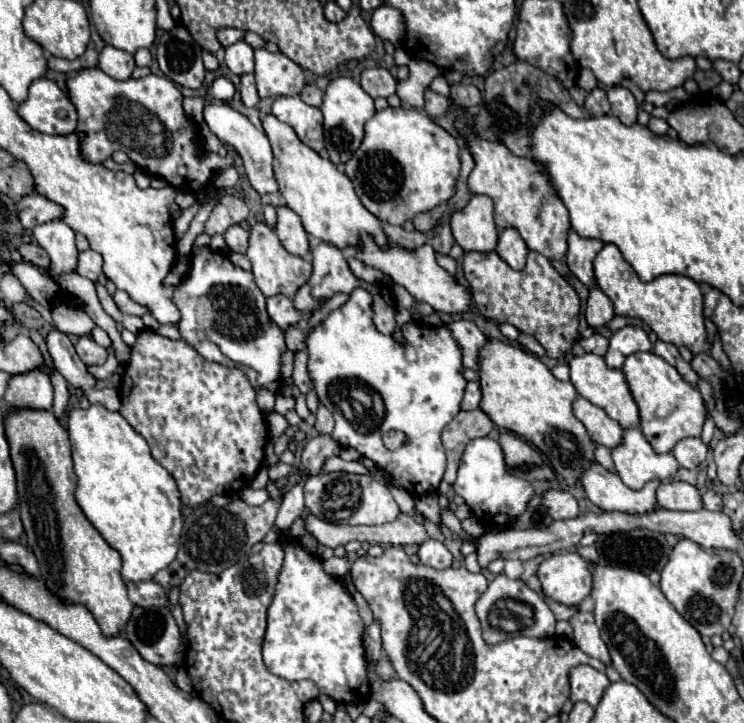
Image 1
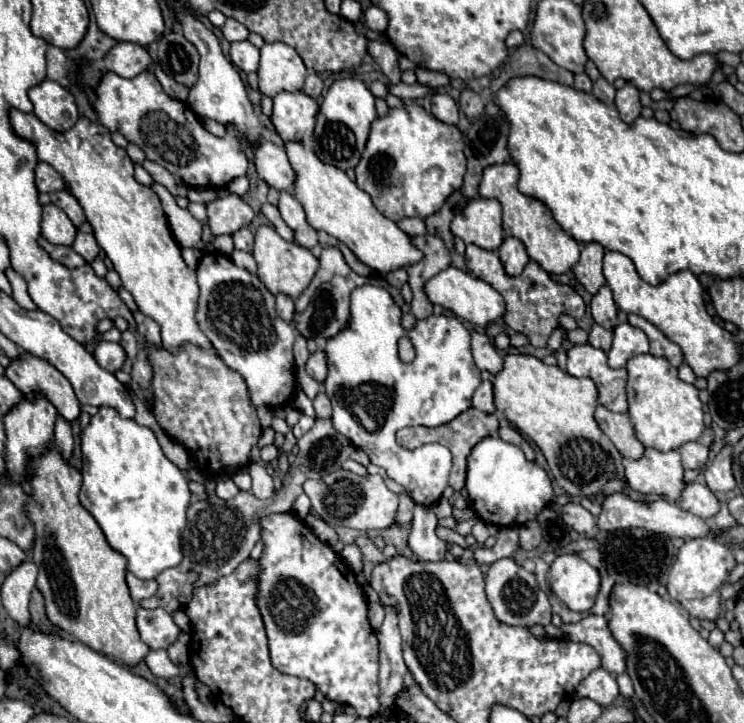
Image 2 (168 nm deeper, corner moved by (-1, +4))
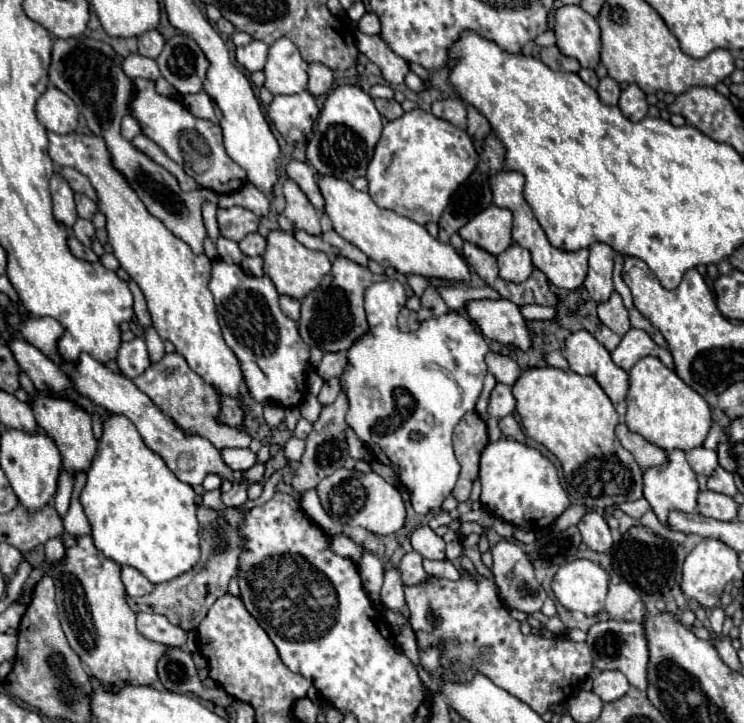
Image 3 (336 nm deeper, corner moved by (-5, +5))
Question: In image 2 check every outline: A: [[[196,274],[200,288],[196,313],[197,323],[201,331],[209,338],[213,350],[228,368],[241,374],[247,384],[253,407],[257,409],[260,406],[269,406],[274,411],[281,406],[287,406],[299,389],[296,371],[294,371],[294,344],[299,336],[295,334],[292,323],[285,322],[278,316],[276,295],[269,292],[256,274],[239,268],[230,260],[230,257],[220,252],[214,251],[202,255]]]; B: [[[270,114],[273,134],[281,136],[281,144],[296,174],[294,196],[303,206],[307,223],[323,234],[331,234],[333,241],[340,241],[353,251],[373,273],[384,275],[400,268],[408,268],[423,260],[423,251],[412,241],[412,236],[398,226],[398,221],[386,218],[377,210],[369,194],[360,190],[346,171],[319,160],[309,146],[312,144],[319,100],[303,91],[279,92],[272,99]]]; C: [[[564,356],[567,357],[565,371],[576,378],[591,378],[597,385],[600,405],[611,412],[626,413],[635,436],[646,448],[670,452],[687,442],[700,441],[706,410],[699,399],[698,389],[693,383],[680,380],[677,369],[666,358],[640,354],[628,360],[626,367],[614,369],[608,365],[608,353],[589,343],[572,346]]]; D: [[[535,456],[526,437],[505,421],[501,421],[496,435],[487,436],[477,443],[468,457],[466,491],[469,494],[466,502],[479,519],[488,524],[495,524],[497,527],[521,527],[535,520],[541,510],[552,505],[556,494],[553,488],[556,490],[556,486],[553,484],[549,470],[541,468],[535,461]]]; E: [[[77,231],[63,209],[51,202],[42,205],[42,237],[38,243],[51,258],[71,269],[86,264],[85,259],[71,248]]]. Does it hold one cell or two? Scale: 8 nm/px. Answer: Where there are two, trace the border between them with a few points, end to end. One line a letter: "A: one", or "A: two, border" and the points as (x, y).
A: one
B: two, border (282, 144), (287, 141), (298, 141), (308, 147)
C: two, border (626, 367), (625, 390), (626, 413)
D: two, border (496, 434), (505, 441), (514, 443), (529, 460), (534, 461)
E: two, border (42, 237), (53, 243), (70, 246)

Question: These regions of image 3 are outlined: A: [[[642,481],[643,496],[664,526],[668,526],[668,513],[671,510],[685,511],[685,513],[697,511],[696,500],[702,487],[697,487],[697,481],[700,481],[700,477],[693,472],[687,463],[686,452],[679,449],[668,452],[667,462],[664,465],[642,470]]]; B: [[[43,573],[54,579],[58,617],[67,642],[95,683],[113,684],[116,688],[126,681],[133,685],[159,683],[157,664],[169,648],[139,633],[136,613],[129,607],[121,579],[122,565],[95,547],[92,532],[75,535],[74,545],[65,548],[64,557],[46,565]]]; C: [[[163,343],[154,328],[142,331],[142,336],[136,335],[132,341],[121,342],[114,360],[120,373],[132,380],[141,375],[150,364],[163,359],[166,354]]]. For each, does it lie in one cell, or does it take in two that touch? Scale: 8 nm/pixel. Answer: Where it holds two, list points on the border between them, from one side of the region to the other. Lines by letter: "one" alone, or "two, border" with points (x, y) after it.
A: one
B: one
C: two, border (142, 336), (146, 350), (150, 363)

